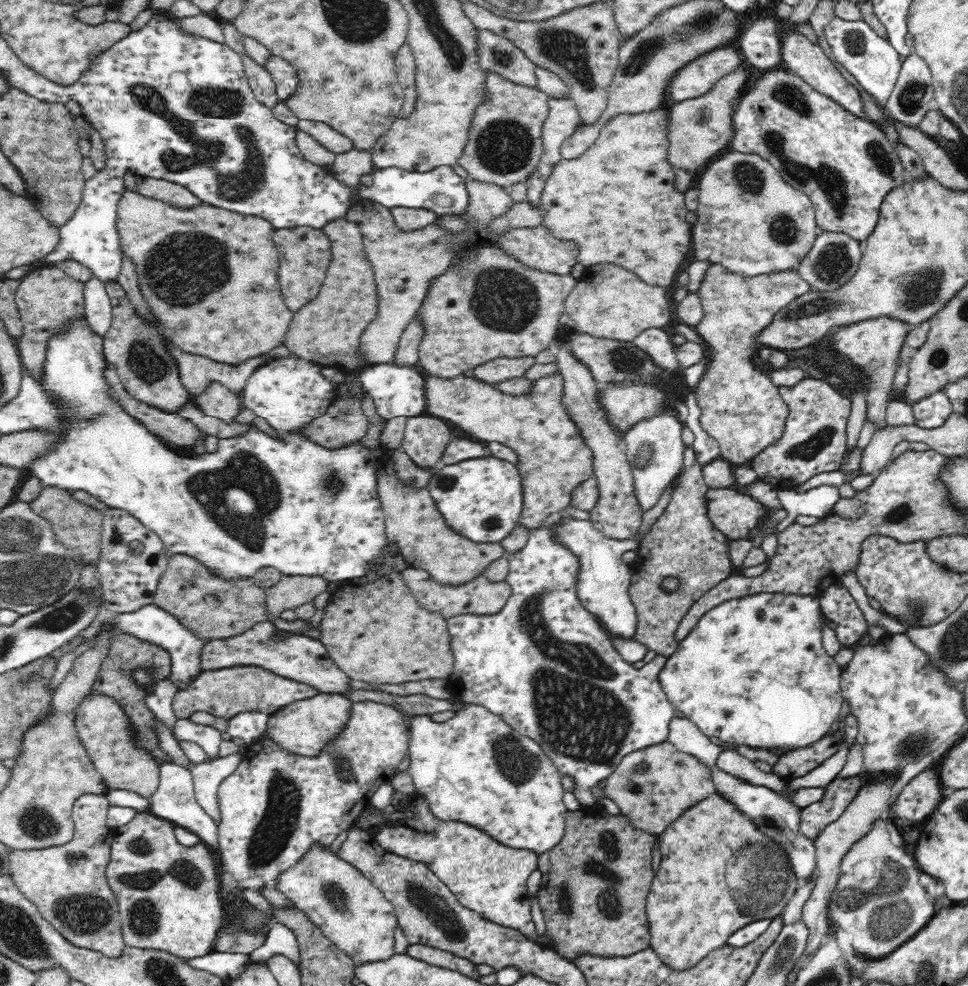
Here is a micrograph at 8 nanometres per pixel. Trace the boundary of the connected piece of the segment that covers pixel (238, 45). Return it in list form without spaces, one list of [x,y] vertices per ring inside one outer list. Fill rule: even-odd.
[[[220,22],[220,26],[222,26],[222,30],[224,30],[224,36],[226,36],[226,42],[224,44],[228,44],[232,50],[236,50],[240,56],[242,56],[242,60],[244,60],[244,68],[246,68],[246,76],[248,76],[248,82],[250,82],[250,86],[252,86],[252,92],[254,92],[254,96],[262,102],[262,104],[266,104],[268,108],[274,108],[278,102],[282,102],[280,98],[278,98],[278,88],[276,88],[276,82],[274,82],[274,78],[272,78],[272,74],[266,70],[266,66],[260,66],[260,64],[256,64],[246,52],[244,52],[244,42],[242,42],[242,34],[232,26],[232,22]]]

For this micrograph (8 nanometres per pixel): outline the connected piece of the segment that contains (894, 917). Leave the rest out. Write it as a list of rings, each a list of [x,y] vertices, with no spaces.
[[[876,818],[872,830],[856,840],[850,852],[842,858],[840,876],[828,906],[830,928],[836,924],[840,930],[846,930],[846,934],[852,934],[854,950],[866,954],[866,958],[886,958],[906,940],[912,940],[912,936],[916,936],[916,932],[920,932],[936,914],[934,900],[930,900],[932,890],[920,886],[920,876],[924,872],[918,862],[890,858],[890,848],[898,848],[892,844],[890,826],[898,830],[896,822]]]

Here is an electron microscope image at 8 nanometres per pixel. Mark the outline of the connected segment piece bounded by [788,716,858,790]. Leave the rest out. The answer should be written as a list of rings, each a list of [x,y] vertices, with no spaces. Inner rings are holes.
[[[848,716],[844,720],[844,728],[846,728],[846,738],[840,744],[838,752],[834,756],[830,756],[828,760],[824,760],[818,768],[814,768],[810,774],[806,774],[804,778],[796,778],[788,784],[790,790],[800,790],[800,788],[828,788],[828,784],[832,784],[838,774],[846,768],[848,762],[848,746],[852,742],[856,742],[858,738],[858,722],[854,716]]]

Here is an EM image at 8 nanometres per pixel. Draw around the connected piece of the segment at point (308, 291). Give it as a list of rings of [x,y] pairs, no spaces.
[[[318,228],[276,230],[272,234],[272,240],[278,248],[278,258],[280,258],[278,280],[280,280],[280,286],[282,286],[284,302],[292,312],[298,312],[300,308],[304,308],[308,302],[312,302],[320,294],[320,288],[326,280],[328,264],[332,262],[332,242]]]

